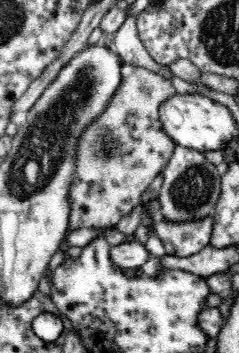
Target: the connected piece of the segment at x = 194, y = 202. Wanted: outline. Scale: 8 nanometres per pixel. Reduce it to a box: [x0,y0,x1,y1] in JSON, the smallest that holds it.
[156,145,221,221]

